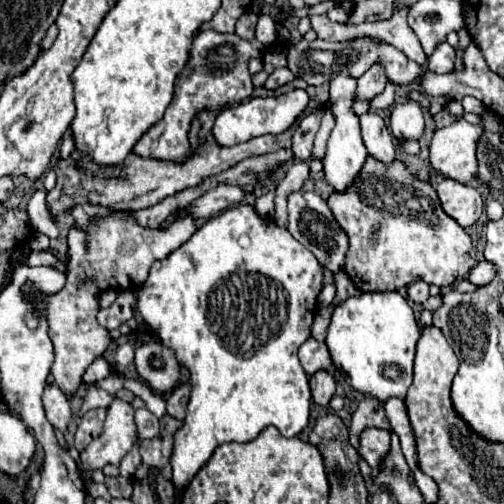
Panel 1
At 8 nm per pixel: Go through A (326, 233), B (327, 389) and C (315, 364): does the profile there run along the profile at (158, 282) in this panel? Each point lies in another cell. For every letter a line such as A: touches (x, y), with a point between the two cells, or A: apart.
A: touches (304, 246)
B: touches (309, 387)
C: touches (298, 357)

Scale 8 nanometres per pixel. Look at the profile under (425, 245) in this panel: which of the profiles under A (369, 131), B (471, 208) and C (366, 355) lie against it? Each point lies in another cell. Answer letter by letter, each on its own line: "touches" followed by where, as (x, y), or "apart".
A: touches (379, 160)
B: touches (446, 212)
C: touches (382, 291)

